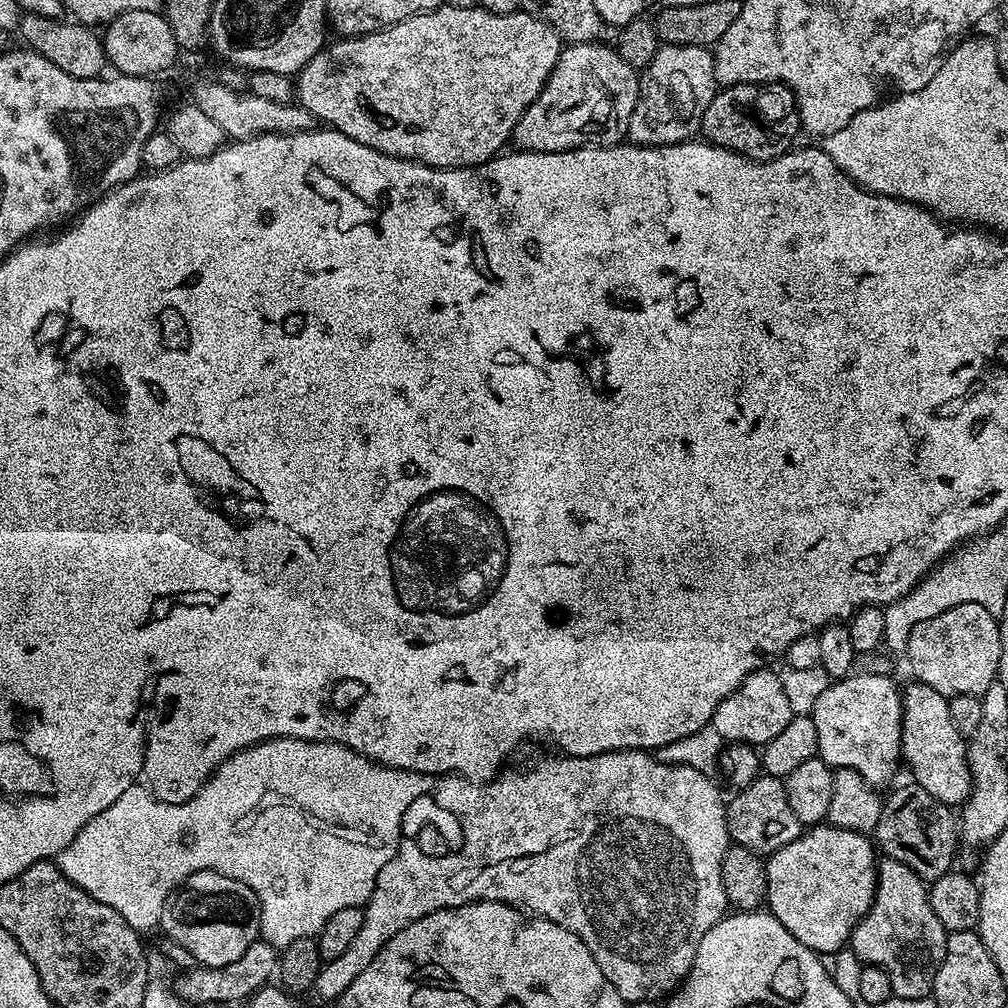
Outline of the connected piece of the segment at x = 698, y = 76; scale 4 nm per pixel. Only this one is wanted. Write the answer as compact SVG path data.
M665 44L639 77L640 97L634 106L634 114L630 114L627 139L646 146L682 144L693 139L700 132L706 106L710 106L718 91L713 53L702 46Z

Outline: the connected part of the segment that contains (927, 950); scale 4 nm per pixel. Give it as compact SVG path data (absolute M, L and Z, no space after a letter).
M881 859L876 870L874 902L852 931L850 948L856 952L864 952L864 964L876 964L882 970L886 970L886 974L890 974L892 994L898 998L923 1000L931 997L938 966L942 966L942 958L946 958L949 932L943 928L937 914L934 914L928 891L929 885L922 878L918 878L918 874L910 870L910 866L897 860Z

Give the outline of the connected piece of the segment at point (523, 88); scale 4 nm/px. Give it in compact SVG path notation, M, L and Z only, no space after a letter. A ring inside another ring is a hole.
M451 6L436 8L433 12L420 12L402 22L391 24L388 28L380 28L377 32L340 38L337 41L337 44L329 43L318 54L314 54L314 58L310 58L310 62L306 62L306 66L295 77L294 96L300 107L308 110L321 125L327 126L333 132L346 134L346 138L354 138L354 142L362 142L362 146L370 146L382 154L390 154L403 160L416 160L431 168L477 168L493 156L501 155L503 148L500 147L512 140L512 131L514 126L518 126L518 118L522 118L530 102L538 98L554 66L560 61L562 47L560 35L545 20L531 12L517 10L510 14L490 14L479 6L470 10Z

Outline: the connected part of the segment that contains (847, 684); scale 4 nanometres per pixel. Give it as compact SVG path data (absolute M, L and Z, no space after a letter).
M857 671L842 680L829 683L819 695L811 713L814 730L818 730L818 756L826 761L829 768L849 768L873 786L891 785L892 775L896 772L896 763L901 763L900 739L902 738L902 714L904 713L904 698L901 685L895 684L892 676L868 674Z

